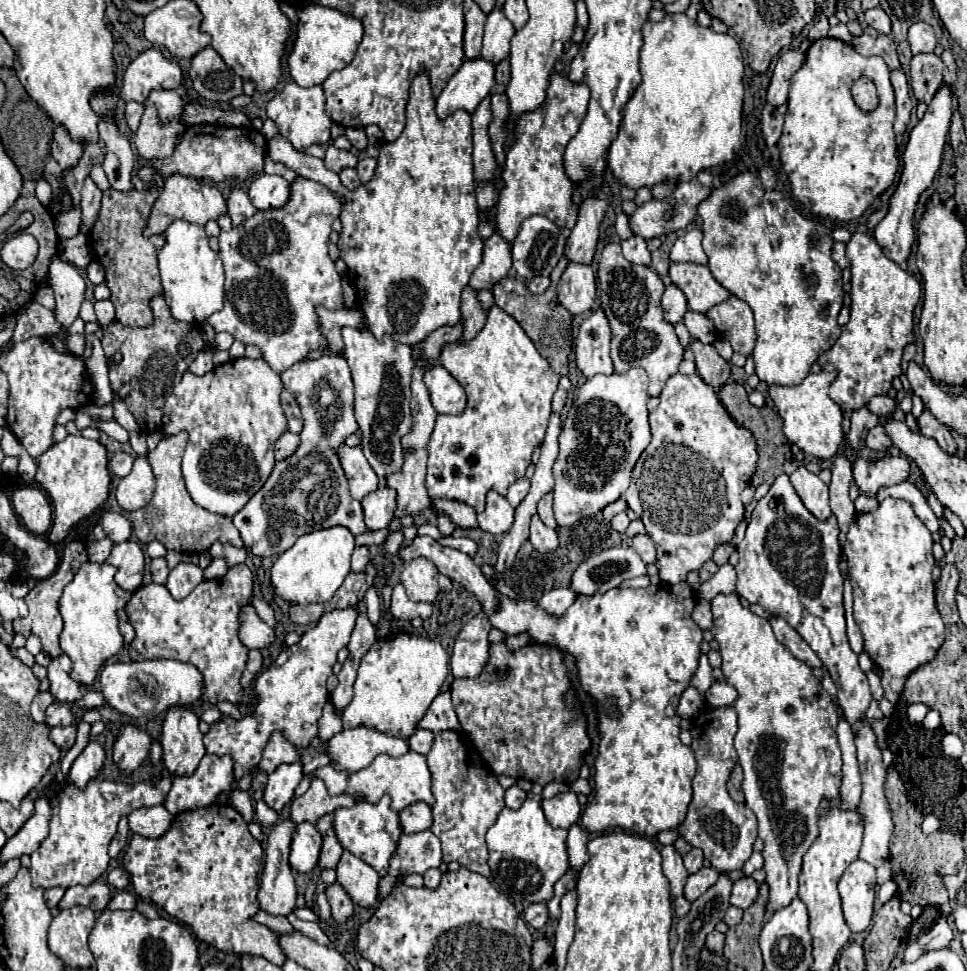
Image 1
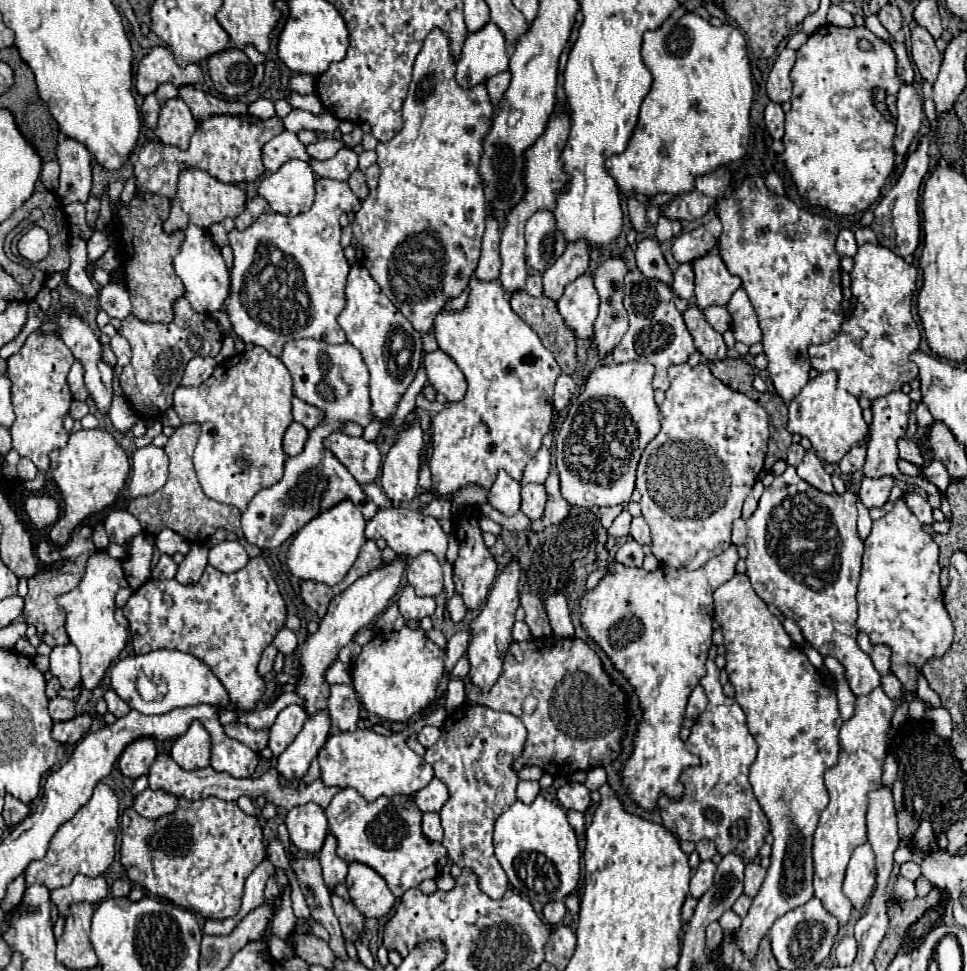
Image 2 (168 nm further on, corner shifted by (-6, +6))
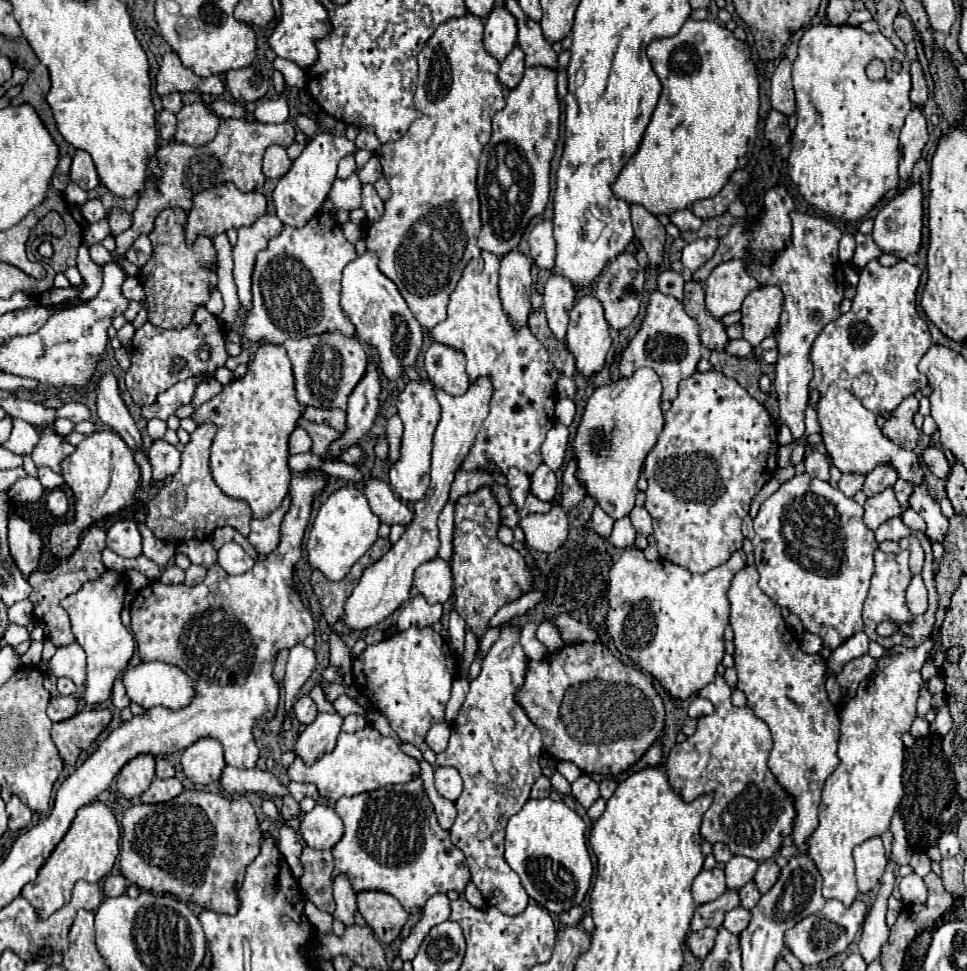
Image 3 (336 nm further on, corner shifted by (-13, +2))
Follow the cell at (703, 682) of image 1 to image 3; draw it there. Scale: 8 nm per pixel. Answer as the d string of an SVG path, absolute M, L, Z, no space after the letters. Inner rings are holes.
M719 674L699 696L711 700L715 712L699 718L697 732L671 748L667 756L669 780L675 792L687 802L701 794L713 794L713 804L705 812L701 826L701 834L707 842L723 842L731 854L765 862L779 850L783 838L793 832L797 816L791 794L777 782L767 766L773 746L769 726L757 718L751 708L735 708L731 704L731 688Z

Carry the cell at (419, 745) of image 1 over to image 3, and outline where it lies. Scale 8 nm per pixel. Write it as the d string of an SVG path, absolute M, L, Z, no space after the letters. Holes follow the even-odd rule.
M439 722L435 724L429 732L427 732L427 746L433 750L433 752L443 752L447 748L447 742L449 742L449 734L451 734L451 726L447 722Z

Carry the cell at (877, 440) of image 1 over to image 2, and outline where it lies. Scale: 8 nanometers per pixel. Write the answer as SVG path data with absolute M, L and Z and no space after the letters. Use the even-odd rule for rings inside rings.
M898 438L898 450L900 450L900 458L902 460L908 460L908 462L918 464L918 466L924 462L920 446L910 438Z

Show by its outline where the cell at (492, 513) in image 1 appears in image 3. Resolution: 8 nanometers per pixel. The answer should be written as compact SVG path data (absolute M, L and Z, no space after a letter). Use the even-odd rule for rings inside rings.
M509 468L507 472L507 478L509 478L509 490L511 490L511 498L513 498L513 504L517 508L521 508L525 504L525 498L529 494L529 476L523 474L521 470L517 468Z

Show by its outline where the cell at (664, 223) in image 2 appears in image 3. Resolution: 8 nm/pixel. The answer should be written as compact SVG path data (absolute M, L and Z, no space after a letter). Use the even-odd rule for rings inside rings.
M679 210L679 212L671 214L669 218L671 218L671 222L673 222L681 232L687 232L687 230L699 230L701 224L703 224L703 220L697 218L691 210Z

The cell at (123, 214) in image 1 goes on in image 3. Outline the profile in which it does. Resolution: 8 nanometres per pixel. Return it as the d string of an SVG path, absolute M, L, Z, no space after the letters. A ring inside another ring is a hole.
M167 208L155 218L155 228L149 234L153 256L139 272L139 282L147 292L149 322L159 328L185 328L199 306L209 300L217 284L217 250L207 236L197 238L193 246L185 244L187 214L181 208Z

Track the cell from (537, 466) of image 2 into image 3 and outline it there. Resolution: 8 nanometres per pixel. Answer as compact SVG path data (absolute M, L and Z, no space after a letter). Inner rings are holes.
M555 422L553 428L547 432L545 442L541 446L541 454L543 454L543 462L547 466L551 466L551 470L559 470L563 460L565 460L565 452L567 452L567 442L569 442L569 428Z

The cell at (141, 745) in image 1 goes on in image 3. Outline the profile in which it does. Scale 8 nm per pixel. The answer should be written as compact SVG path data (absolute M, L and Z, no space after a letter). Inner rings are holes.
M141 754L127 762L117 776L117 792L125 800L141 796L151 780L155 778L155 758L151 754Z

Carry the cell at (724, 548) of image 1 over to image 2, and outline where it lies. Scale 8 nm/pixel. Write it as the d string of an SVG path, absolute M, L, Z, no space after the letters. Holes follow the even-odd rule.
M740 518L734 522L734 528L732 528L732 544L742 546L744 542L746 542L746 522Z

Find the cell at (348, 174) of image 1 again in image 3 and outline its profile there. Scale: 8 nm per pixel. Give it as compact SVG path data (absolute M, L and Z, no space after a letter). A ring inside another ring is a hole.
M365 184L363 186L363 210L367 212L367 220L375 222L381 218L383 214L383 200L377 196L373 184Z

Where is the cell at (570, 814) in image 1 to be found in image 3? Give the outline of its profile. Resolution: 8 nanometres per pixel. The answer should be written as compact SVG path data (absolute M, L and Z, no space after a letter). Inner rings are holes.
M581 774L573 784L573 796L579 800L583 808L589 808L599 798L599 786L589 774Z

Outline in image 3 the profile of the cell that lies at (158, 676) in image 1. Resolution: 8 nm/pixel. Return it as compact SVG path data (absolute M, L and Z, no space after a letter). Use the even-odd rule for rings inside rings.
M149 662L127 668L123 674L123 684L131 702L143 708L167 706L181 708L193 698L193 682L177 666L163 662Z

